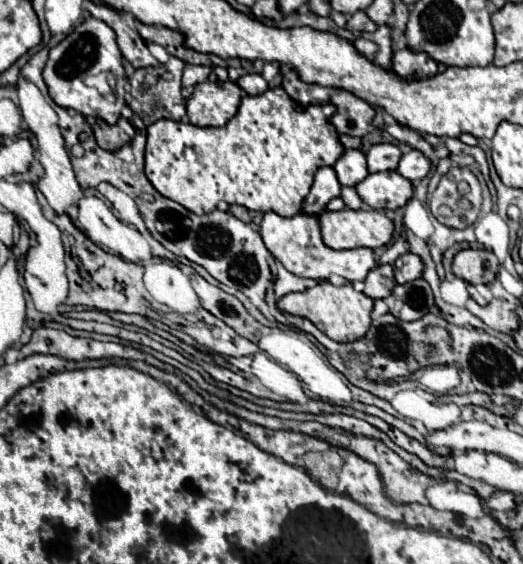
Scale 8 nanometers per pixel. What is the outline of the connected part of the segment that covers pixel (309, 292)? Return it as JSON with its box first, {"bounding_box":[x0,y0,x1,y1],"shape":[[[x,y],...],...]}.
{"bounding_box":[278,281,374,343],"shape":[[[320,281],[312,289],[306,289],[300,293],[288,293],[278,301],[280,311],[286,311],[286,313],[298,315],[298,317],[306,317],[322,333],[326,333],[330,339],[340,341],[340,343],[356,341],[366,335],[366,331],[370,327],[372,305],[374,305],[374,301],[370,297],[366,297],[364,293],[358,293],[350,283],[336,287],[330,281]]]}

